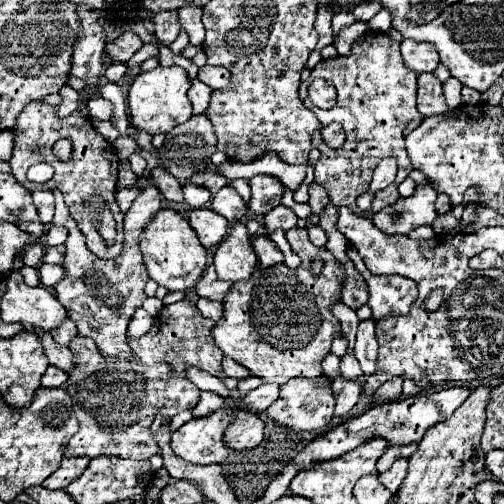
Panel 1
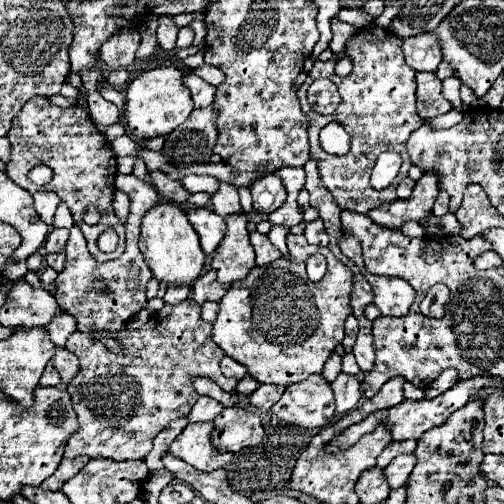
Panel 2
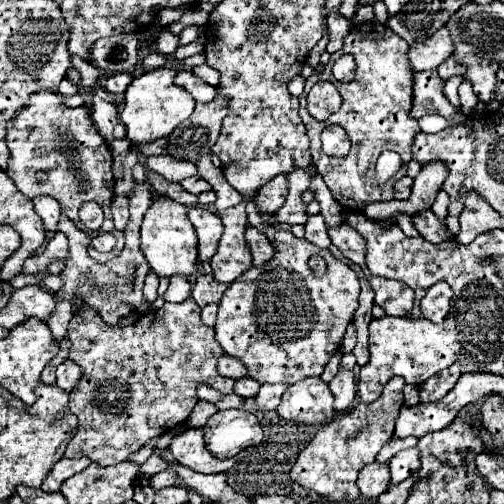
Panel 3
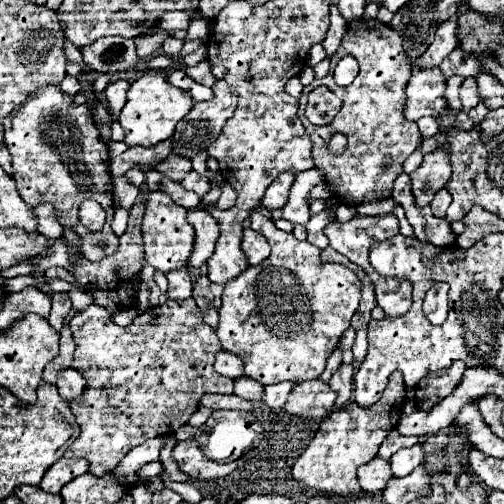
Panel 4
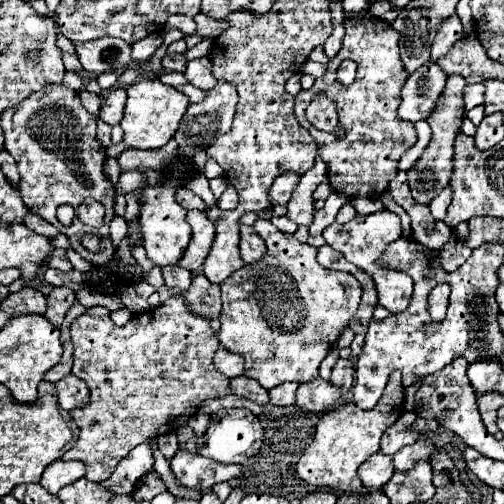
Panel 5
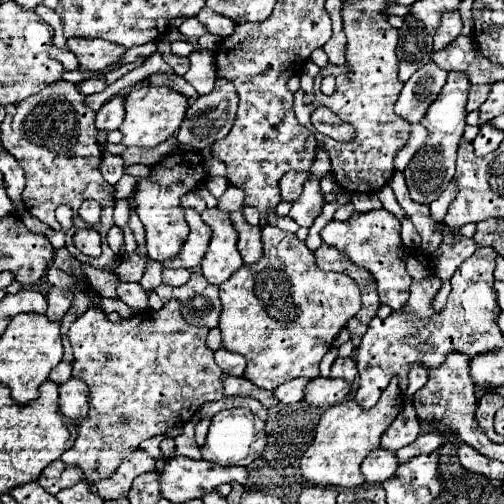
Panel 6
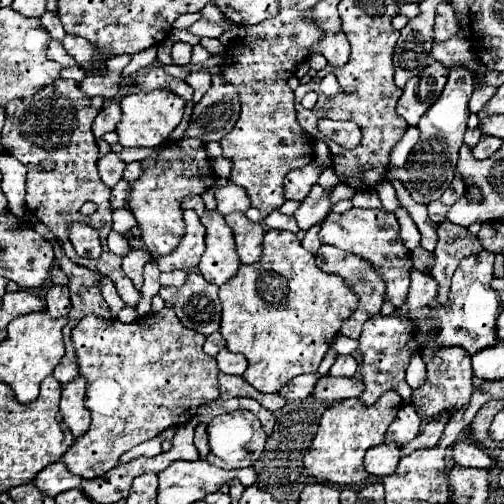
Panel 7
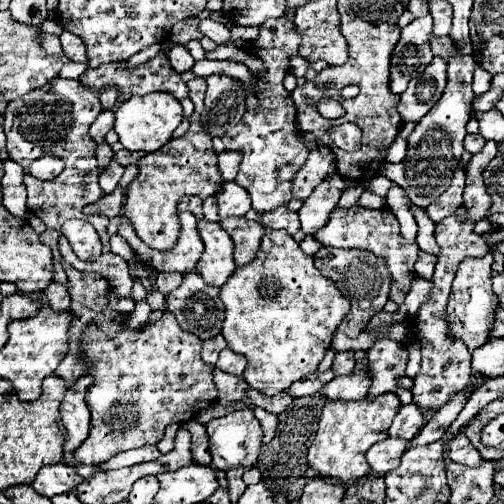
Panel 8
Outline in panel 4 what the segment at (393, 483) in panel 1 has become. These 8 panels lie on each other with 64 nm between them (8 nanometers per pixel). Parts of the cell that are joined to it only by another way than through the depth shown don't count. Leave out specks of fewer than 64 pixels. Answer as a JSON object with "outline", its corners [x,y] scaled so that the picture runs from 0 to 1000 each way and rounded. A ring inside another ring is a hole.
{"outline":[[[833,881],[786,897],[786,901],[774,909],[774,925],[778,925],[782,948],[810,944],[810,937],[817,937],[821,929],[829,929],[829,925],[837,921],[837,913],[841,913],[841,897],[837,897]]]}

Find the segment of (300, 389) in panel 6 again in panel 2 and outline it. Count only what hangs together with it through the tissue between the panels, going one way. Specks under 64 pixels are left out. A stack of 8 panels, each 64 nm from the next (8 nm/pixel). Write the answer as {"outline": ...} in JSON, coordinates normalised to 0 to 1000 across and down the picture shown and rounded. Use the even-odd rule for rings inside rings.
{"outline":[[[516,762],[516,770],[492,786],[492,802],[516,813],[536,813],[540,802],[556,794],[563,774],[567,774],[563,766],[548,766],[548,762]]]}

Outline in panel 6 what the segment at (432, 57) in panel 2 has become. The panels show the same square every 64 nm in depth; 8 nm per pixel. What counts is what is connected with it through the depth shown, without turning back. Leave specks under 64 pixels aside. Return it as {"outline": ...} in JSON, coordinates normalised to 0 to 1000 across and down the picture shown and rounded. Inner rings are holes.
{"outline":[[[909,24],[881,28],[873,40],[873,52],[861,67],[861,99],[869,103],[869,99],[881,99],[889,87],[897,87],[913,71],[913,60],[917,60],[913,28]]]}

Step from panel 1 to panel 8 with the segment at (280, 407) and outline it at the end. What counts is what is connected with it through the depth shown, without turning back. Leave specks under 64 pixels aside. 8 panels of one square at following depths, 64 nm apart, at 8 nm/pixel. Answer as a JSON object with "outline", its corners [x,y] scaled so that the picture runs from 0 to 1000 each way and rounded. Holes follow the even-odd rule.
{"outline":[[[702,738],[698,746],[667,746],[635,778],[651,794],[718,794],[730,778],[734,750],[726,738]]]}

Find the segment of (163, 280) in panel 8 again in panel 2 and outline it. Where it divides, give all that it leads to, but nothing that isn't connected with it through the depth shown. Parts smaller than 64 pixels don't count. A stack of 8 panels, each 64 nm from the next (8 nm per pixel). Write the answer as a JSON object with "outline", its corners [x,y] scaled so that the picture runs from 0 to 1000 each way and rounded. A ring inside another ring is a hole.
{"outline":[[[333,567],[329,583],[325,583],[325,599],[329,603],[349,603],[361,599],[377,587],[377,571],[373,567]]]}

